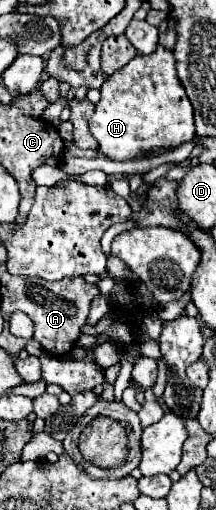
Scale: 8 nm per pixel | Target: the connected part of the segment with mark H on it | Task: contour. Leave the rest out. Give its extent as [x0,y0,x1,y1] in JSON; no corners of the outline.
[89,45,195,161]

